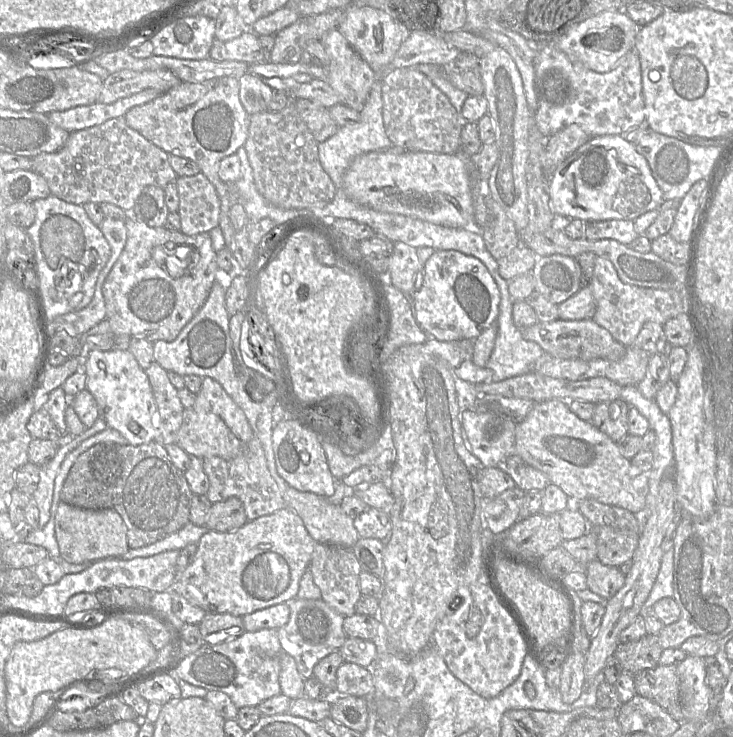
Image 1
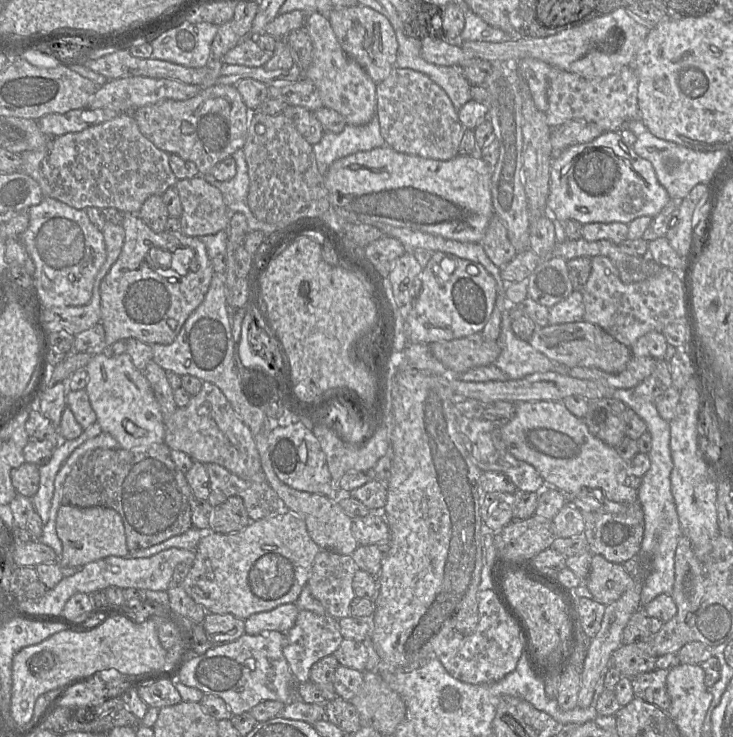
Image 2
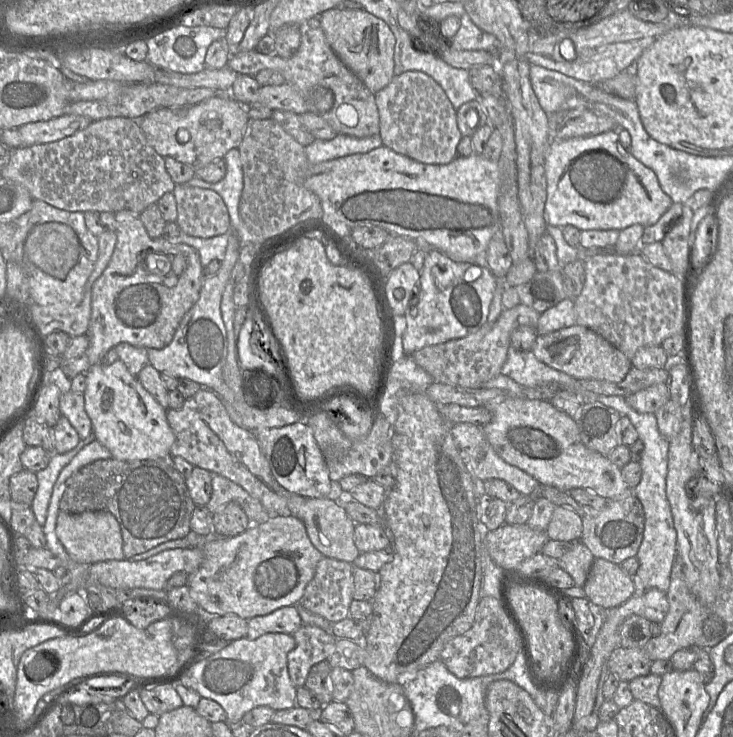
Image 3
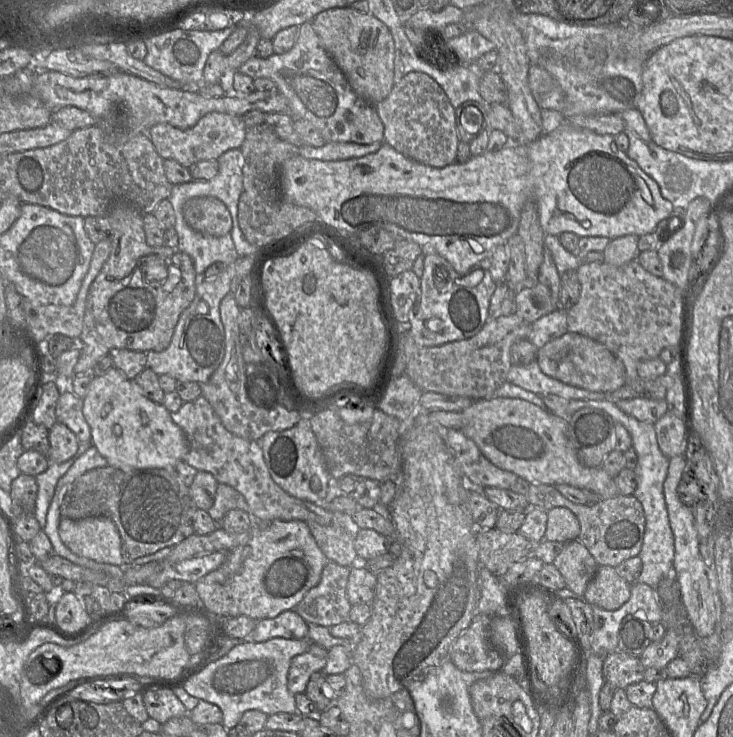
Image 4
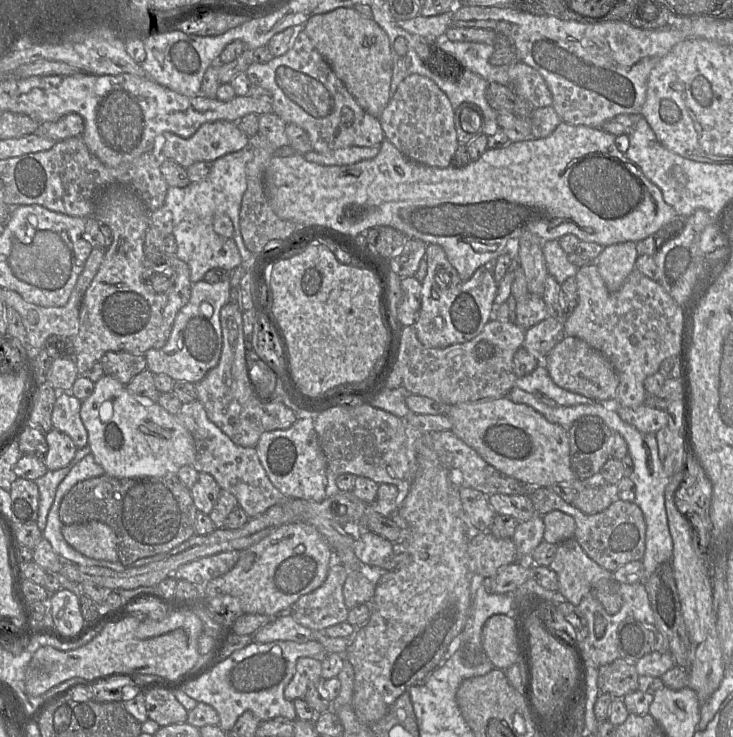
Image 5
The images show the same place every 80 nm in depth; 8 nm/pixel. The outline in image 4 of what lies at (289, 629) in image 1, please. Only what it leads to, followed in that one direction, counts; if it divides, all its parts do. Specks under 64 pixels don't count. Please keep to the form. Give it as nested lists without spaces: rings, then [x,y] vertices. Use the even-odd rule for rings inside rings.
[[[311,643],[306,652],[292,658],[287,681],[288,690],[292,694],[305,692],[311,674],[324,669],[327,654],[325,648]]]

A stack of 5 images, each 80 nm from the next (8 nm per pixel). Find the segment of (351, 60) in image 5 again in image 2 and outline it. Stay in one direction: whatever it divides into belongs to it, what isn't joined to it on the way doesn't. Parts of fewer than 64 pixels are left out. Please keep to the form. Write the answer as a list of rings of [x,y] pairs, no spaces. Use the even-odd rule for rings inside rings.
[[[357,5],[333,9],[327,17],[343,51],[356,61],[376,83],[385,80],[396,64],[398,42],[389,20],[370,7]]]

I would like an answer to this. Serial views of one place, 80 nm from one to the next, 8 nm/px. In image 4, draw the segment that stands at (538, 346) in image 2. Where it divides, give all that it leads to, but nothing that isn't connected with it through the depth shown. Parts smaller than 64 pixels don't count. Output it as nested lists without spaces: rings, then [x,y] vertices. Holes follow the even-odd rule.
[[[566,332],[539,348],[536,361],[542,372],[549,377],[593,392],[613,392],[626,382],[626,369],[618,357],[603,344],[575,332]]]

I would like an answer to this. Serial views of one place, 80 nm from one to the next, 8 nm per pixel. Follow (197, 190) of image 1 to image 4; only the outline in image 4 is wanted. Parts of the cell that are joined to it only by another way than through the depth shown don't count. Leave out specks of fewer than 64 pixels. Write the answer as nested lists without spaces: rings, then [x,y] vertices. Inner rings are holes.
[[[212,196],[194,197],[182,208],[186,223],[204,235],[221,237],[230,234],[232,217],[226,205]]]

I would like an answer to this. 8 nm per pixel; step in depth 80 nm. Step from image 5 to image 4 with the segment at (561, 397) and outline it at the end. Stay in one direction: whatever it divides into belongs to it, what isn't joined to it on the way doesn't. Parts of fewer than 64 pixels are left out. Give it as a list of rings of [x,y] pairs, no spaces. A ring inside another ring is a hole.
[[[536,360],[523,366],[512,365],[507,374],[507,381],[540,396],[555,394],[567,400],[605,400],[606,397],[604,393],[573,387],[549,377],[542,372]]]

